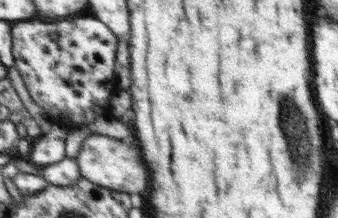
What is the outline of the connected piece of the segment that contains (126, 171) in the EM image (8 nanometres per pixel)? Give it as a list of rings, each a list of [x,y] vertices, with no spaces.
[[[92,134],[81,143],[79,154],[76,158],[80,176],[90,179],[96,185],[107,187],[111,190],[123,191],[127,194],[141,194],[149,188],[149,174],[145,168],[145,159],[141,160],[139,150],[134,143],[123,144],[116,138],[109,137],[107,134]]]

